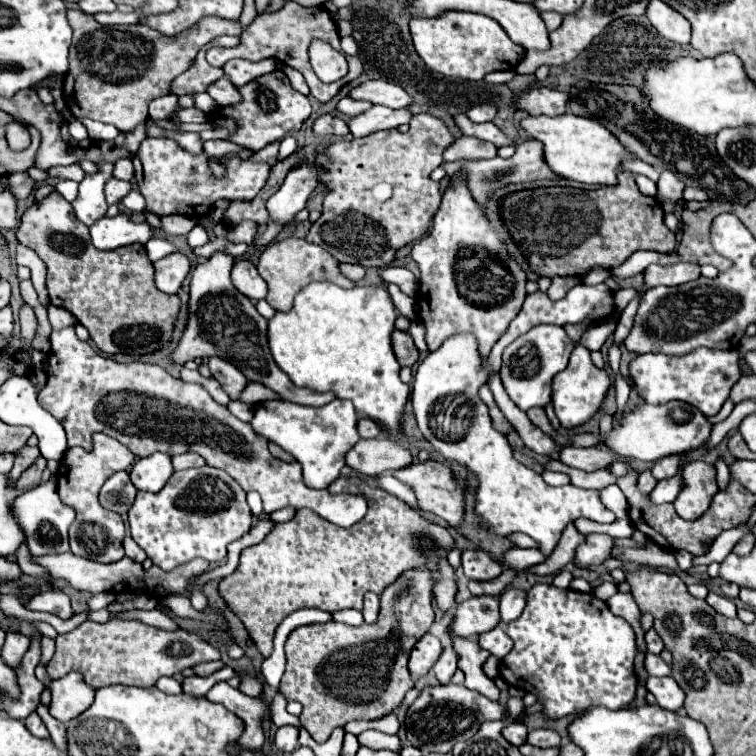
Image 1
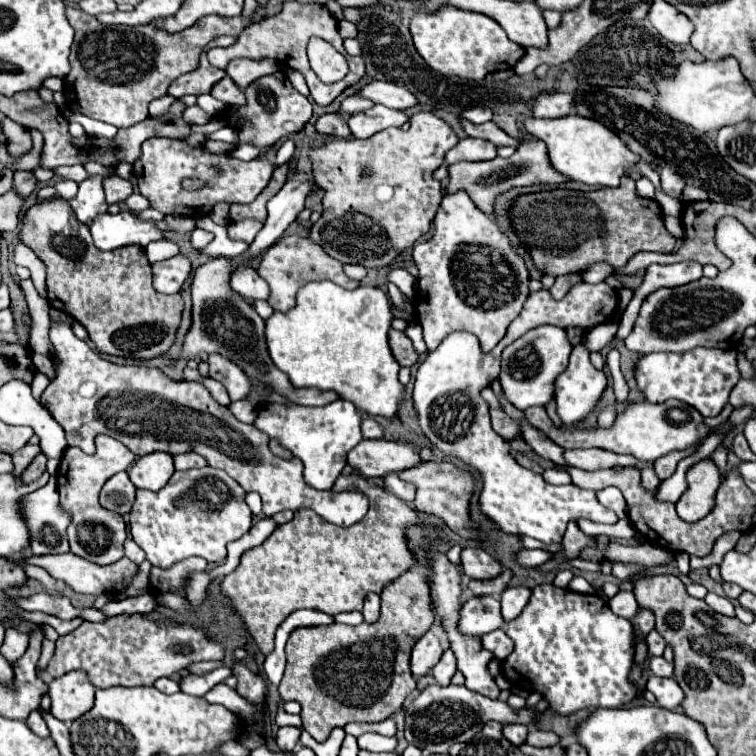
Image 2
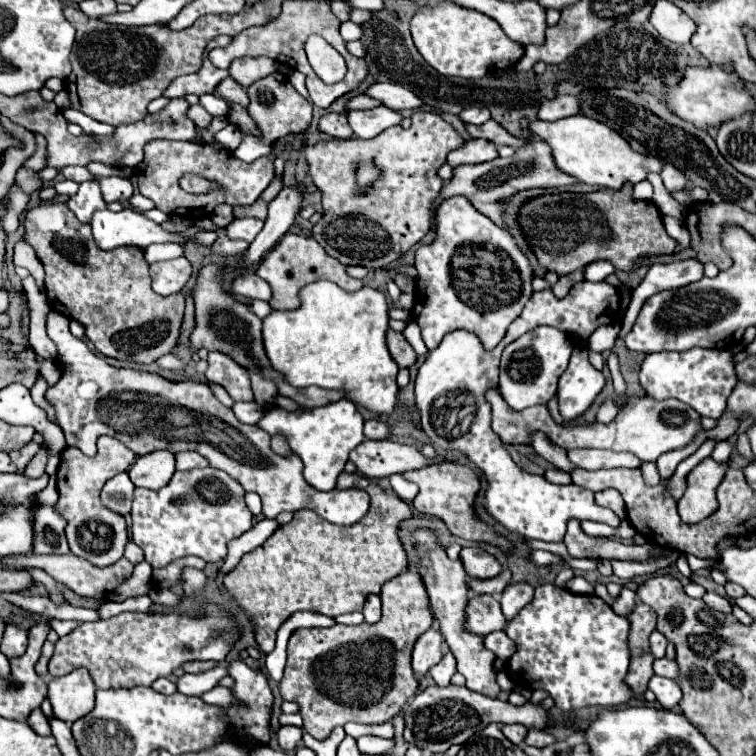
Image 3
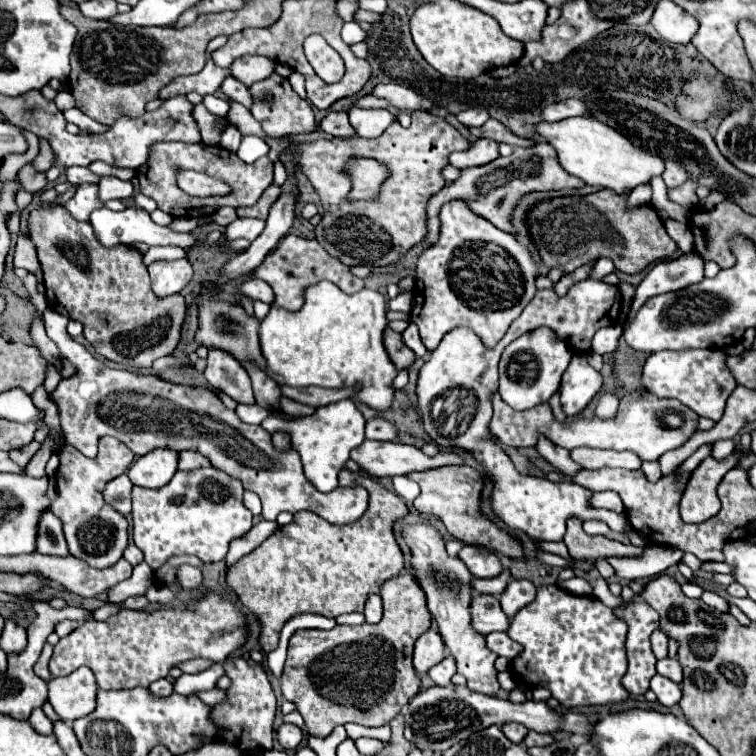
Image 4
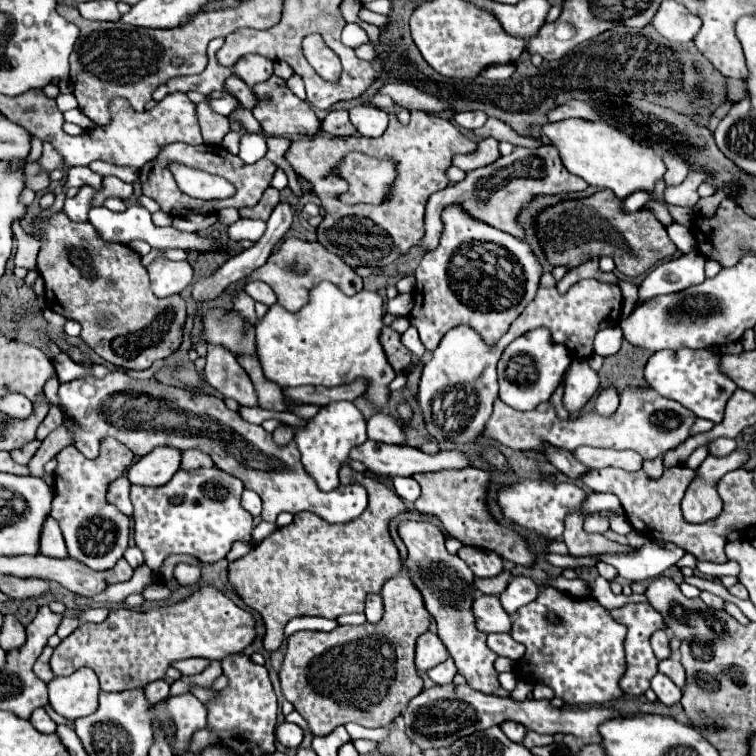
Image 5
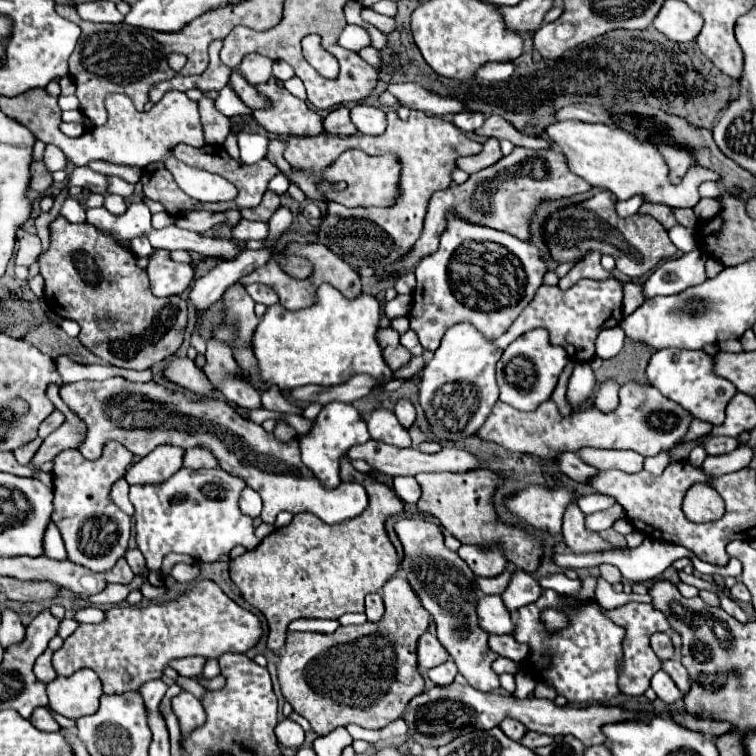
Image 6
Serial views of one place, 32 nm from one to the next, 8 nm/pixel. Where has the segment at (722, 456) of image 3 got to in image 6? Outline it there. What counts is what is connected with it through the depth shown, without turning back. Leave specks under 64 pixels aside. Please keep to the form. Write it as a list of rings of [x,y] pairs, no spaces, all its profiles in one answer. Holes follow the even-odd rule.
[[[716,436],[716,438],[706,438],[704,440],[704,448],[708,454],[712,456],[720,456],[720,454],[728,454],[734,448],[738,448],[738,440],[736,438],[726,438],[726,436]]]

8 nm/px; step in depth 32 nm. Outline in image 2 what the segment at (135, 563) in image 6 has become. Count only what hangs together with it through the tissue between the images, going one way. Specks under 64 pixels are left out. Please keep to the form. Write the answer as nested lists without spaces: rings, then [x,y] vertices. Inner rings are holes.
[[[132,536],[126,538],[124,548],[126,548],[126,556],[128,556],[132,562],[144,562],[144,560],[146,560],[146,554],[144,554],[142,548],[132,540]]]

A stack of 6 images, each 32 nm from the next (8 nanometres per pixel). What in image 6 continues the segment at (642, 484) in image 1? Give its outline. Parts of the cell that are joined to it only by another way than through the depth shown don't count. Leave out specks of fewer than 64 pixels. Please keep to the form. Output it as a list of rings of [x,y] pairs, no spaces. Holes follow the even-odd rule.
[[[662,452],[662,454],[654,456],[654,458],[646,458],[646,460],[644,460],[644,468],[646,468],[650,474],[654,474],[654,476],[662,474],[666,466],[668,466],[668,452]]]

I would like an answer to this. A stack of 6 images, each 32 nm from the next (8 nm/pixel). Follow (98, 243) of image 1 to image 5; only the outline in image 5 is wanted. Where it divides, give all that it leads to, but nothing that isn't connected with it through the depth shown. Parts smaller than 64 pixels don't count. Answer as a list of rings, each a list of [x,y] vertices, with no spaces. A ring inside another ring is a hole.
[[[138,204],[130,206],[128,210],[124,212],[112,212],[104,206],[96,206],[90,210],[88,214],[88,220],[90,224],[98,230],[98,236],[112,244],[112,242],[118,242],[118,244],[130,244],[134,240],[144,240],[148,242],[152,248],[182,248],[182,250],[196,250],[196,252],[208,252],[208,250],[214,250],[214,248],[220,248],[220,244],[216,242],[210,242],[210,238],[206,236],[200,236],[200,234],[190,234],[190,232],[180,232],[172,226],[168,228],[160,228],[156,226],[152,220],[150,220],[150,212]]]

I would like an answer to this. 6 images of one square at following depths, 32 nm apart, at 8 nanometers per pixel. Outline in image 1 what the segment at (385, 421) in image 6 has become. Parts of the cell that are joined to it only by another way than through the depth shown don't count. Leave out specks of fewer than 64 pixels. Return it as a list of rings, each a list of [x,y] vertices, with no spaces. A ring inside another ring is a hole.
[[[360,418],[358,420],[358,434],[360,434],[360,438],[376,438],[380,432],[382,430],[380,430],[380,426],[374,420],[370,420],[370,418]]]

